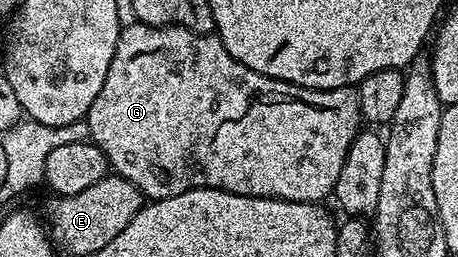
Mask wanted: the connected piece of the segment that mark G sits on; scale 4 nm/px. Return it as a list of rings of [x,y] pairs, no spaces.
[[[136,22],[133,26],[125,26],[118,36],[118,48],[114,48],[114,60],[110,60],[110,72],[106,72],[106,80],[102,84],[102,92],[94,96],[94,104],[88,109],[88,137],[106,156],[109,167],[122,175],[130,184],[140,189],[145,199],[155,200],[178,196],[187,190],[225,190],[231,194],[241,194],[251,198],[281,198],[287,202],[319,202],[331,195],[336,188],[338,172],[342,172],[342,164],[346,162],[346,152],[350,152],[350,144],[354,144],[356,135],[361,133],[360,96],[351,86],[334,88],[333,90],[311,90],[295,86],[282,80],[274,80],[270,76],[262,76],[262,72],[254,72],[254,68],[246,68],[222,44],[215,33],[195,34],[181,26],[147,26],[144,22]]]

